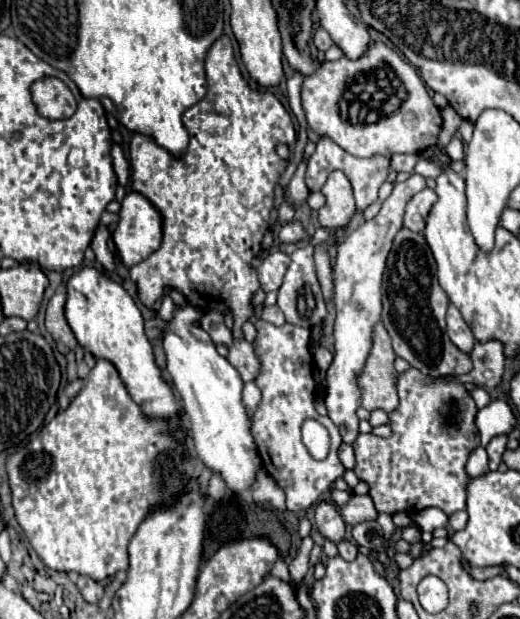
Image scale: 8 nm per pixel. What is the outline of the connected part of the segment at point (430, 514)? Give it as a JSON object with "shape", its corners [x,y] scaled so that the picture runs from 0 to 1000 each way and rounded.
{"shape":[[[825,819],[825,822],[813,822],[798,832],[798,845],[810,851],[810,858],[837,858],[844,851],[856,851],[860,848],[860,832],[840,822],[840,819]]]}

